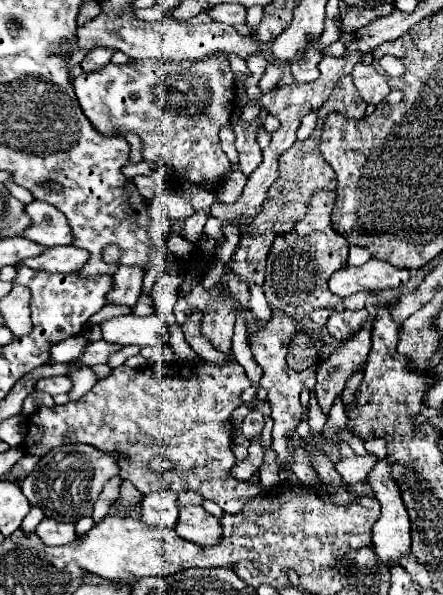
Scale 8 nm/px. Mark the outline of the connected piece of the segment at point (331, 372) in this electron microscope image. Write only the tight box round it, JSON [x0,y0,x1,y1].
[315,316,373,414]

